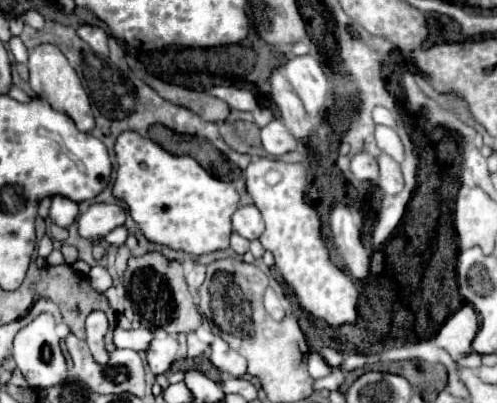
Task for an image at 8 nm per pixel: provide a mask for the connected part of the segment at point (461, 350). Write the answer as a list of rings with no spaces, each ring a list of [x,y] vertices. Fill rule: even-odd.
[[[465,303],[441,327],[441,331],[437,333],[437,341],[453,357],[455,363],[459,363],[463,367],[477,369],[481,365],[481,355],[473,353],[473,349],[471,349],[477,329],[479,329],[477,313],[469,303]]]

